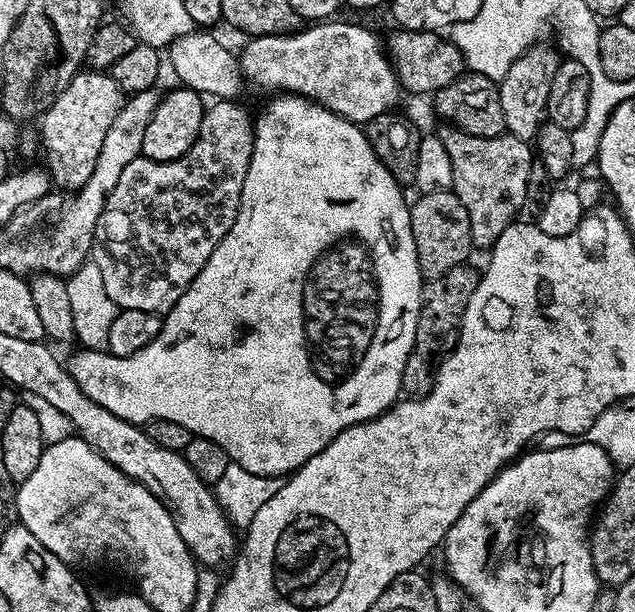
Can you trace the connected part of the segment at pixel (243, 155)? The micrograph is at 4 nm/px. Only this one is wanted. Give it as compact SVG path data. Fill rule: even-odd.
M219 98L211 103L206 105L201 118L201 130L197 134L193 146L189 146L189 150L185 150L185 154L181 154L181 158L169 162L150 160L145 155L133 158L133 162L129 162L129 166L125 166L121 179L117 182L117 186L113 186L113 190L105 202L103 213L95 227L95 242L91 246L90 259L97 266L97 270L101 270L101 279L105 281L105 294L109 294L109 298L113 298L116 309L128 308L129 310L145 310L160 314L167 313L177 302L177 298L181 298L181 294L185 294L185 290L191 285L193 278L197 278L197 274L201 274L205 262L209 262L209 254L213 254L213 250L217 250L217 242L221 242L221 238L225 238L225 234L229 234L229 230L237 218L237 210L241 206L241 190L245 186L245 174L249 174L249 162L253 158L255 149L253 124L249 116L247 120L246 114L230 99Z

